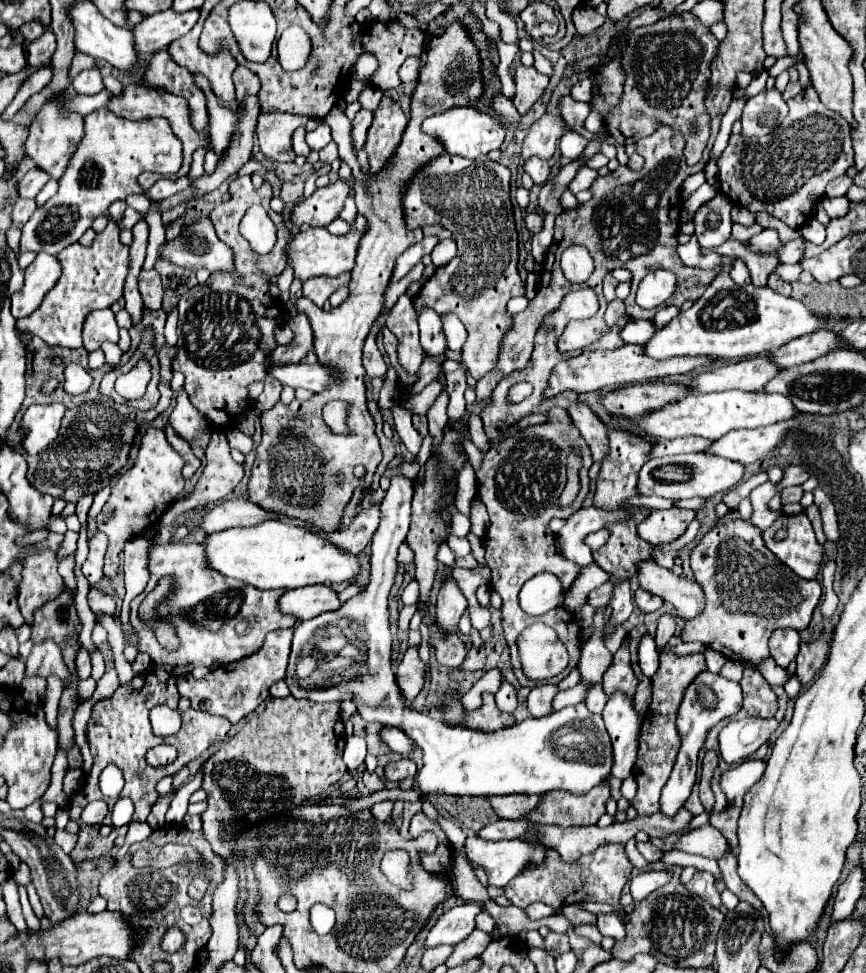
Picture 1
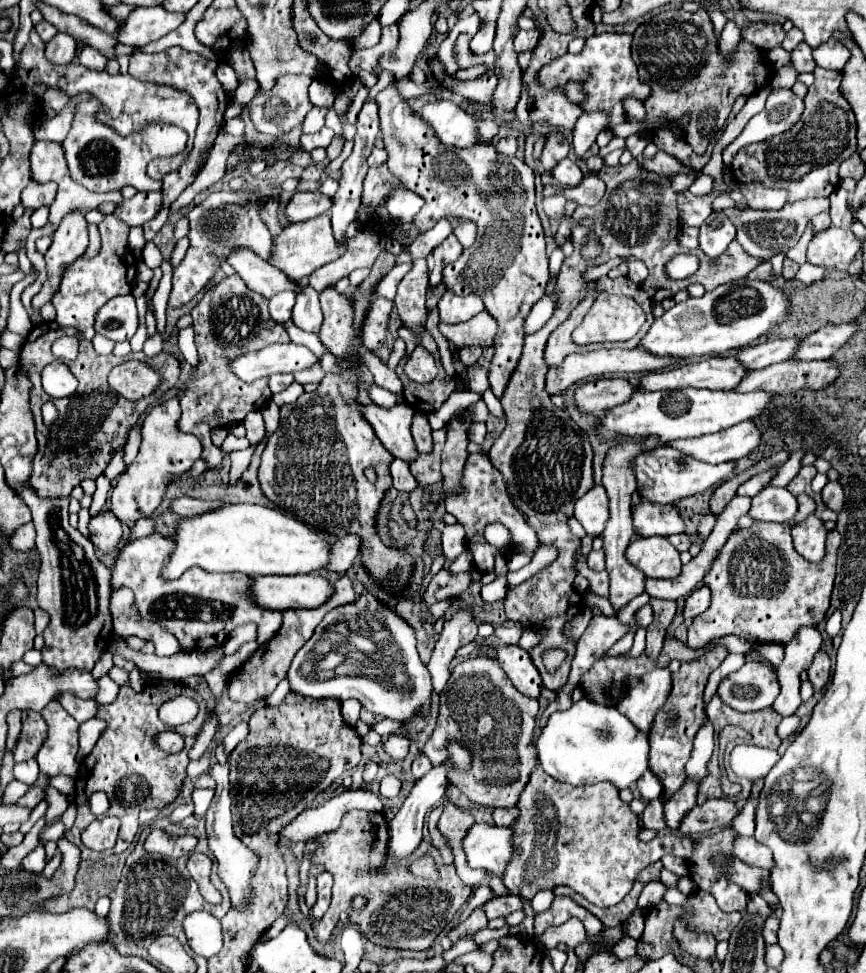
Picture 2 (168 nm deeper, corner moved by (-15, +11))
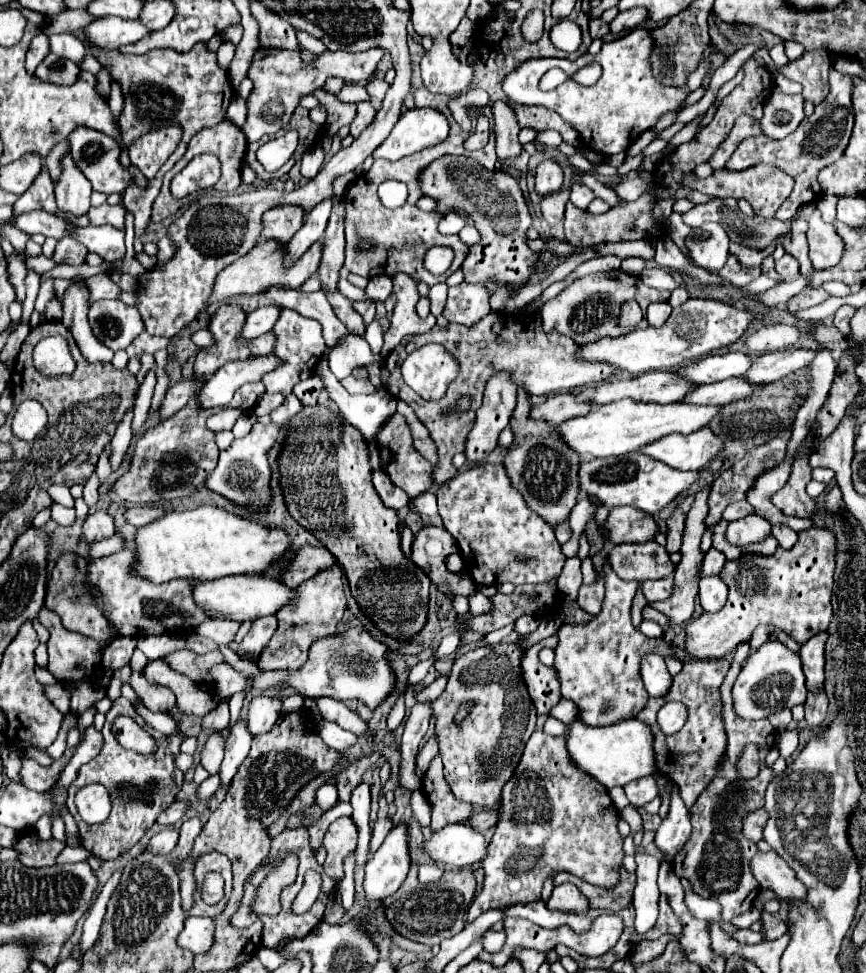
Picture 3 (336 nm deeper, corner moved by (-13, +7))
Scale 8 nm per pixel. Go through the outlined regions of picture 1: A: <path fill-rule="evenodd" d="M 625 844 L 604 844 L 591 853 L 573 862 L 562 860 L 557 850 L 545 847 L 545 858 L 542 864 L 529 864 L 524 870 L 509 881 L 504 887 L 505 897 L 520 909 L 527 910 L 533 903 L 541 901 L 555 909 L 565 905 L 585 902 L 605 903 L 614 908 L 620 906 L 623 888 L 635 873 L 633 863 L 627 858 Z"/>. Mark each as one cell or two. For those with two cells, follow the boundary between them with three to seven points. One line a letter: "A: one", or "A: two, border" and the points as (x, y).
A: one

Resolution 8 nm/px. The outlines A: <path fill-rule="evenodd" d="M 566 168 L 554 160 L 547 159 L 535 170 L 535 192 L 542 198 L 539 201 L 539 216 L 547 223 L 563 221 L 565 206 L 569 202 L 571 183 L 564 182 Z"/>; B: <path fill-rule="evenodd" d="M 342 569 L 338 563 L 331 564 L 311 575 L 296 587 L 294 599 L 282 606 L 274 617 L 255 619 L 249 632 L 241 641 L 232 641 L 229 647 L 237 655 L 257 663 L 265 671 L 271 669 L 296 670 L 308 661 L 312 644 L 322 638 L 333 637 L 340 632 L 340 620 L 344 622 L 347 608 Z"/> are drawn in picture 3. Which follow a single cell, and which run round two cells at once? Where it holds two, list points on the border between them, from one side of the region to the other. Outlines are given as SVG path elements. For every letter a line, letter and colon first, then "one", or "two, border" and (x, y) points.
A: two, border (565, 182), (557, 192), (542, 199)
B: two, border (273, 617), (277, 619), (277, 629), (261, 652), (257, 663)

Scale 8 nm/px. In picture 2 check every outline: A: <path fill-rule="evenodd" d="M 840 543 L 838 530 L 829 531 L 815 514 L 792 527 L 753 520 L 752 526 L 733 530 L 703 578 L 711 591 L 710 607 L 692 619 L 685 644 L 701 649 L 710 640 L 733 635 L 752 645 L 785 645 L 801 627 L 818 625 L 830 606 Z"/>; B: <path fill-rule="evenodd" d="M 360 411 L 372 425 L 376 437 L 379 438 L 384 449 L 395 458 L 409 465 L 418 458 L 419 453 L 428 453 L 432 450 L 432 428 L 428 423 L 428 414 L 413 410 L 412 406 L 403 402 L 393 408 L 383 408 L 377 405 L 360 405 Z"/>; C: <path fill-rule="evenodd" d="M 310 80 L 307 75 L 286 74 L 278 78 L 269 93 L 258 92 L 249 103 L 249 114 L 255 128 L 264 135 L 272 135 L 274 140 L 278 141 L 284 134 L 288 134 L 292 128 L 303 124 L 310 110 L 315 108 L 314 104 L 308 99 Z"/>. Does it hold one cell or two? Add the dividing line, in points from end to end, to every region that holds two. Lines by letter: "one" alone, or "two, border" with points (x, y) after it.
A: two, border (791, 527), (793, 547), (813, 562), (821, 561), (826, 553), (828, 530)
B: two, border (415, 411), (412, 414), (410, 433), (418, 453)
C: one

